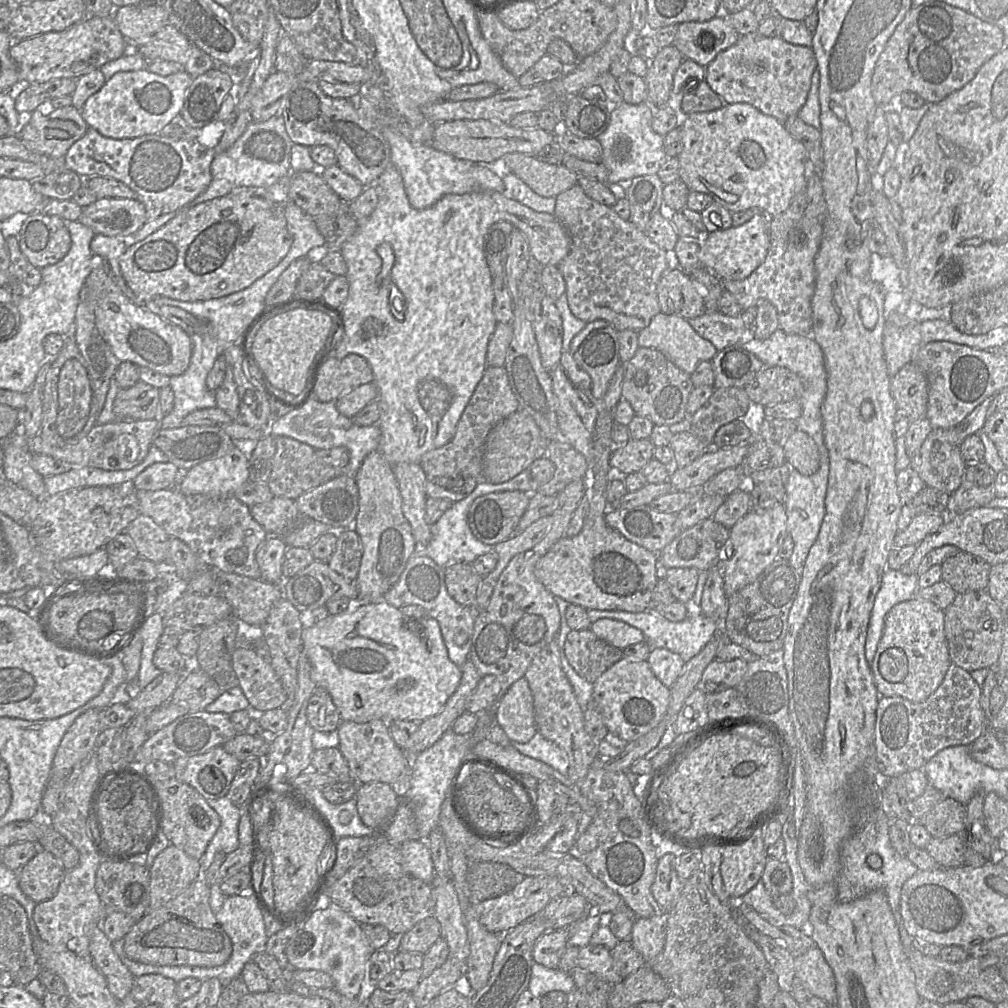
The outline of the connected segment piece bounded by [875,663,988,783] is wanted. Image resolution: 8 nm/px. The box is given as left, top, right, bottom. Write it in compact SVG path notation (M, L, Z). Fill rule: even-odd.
M953 663L941 685L924 702L913 703L899 696L880 696L876 709L875 750L881 783L903 773L923 769L932 757L945 748L969 746L979 738L988 729L981 696L982 687L976 683L971 673Z

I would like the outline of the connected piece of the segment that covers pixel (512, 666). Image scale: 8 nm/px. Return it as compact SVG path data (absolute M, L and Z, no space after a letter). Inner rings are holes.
M576 479L570 482L557 495L556 508L551 514L552 524L544 538L533 548L515 555L501 573L494 587L487 607L474 619L472 646L469 659L474 663L483 677L494 675L500 683L499 699L508 688L525 675L532 659L543 647L551 642L560 628L560 613L554 595L536 578L534 568L538 560L563 536L570 523L575 509L585 494L586 479Z

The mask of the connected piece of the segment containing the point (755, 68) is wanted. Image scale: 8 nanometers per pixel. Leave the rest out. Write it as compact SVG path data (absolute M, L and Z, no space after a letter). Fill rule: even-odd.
M757 32L740 36L731 47L723 50L705 67L705 80L710 88L719 95L724 104L748 103L766 115L775 117L782 123L798 112L806 102L811 78L817 68L812 47L794 45L781 36L765 37Z

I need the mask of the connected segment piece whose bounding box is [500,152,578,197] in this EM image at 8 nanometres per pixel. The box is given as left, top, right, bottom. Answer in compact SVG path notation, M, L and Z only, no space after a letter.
M507 153L501 168L514 173L542 197L556 197L577 184L578 176L562 164L550 164L523 153Z

